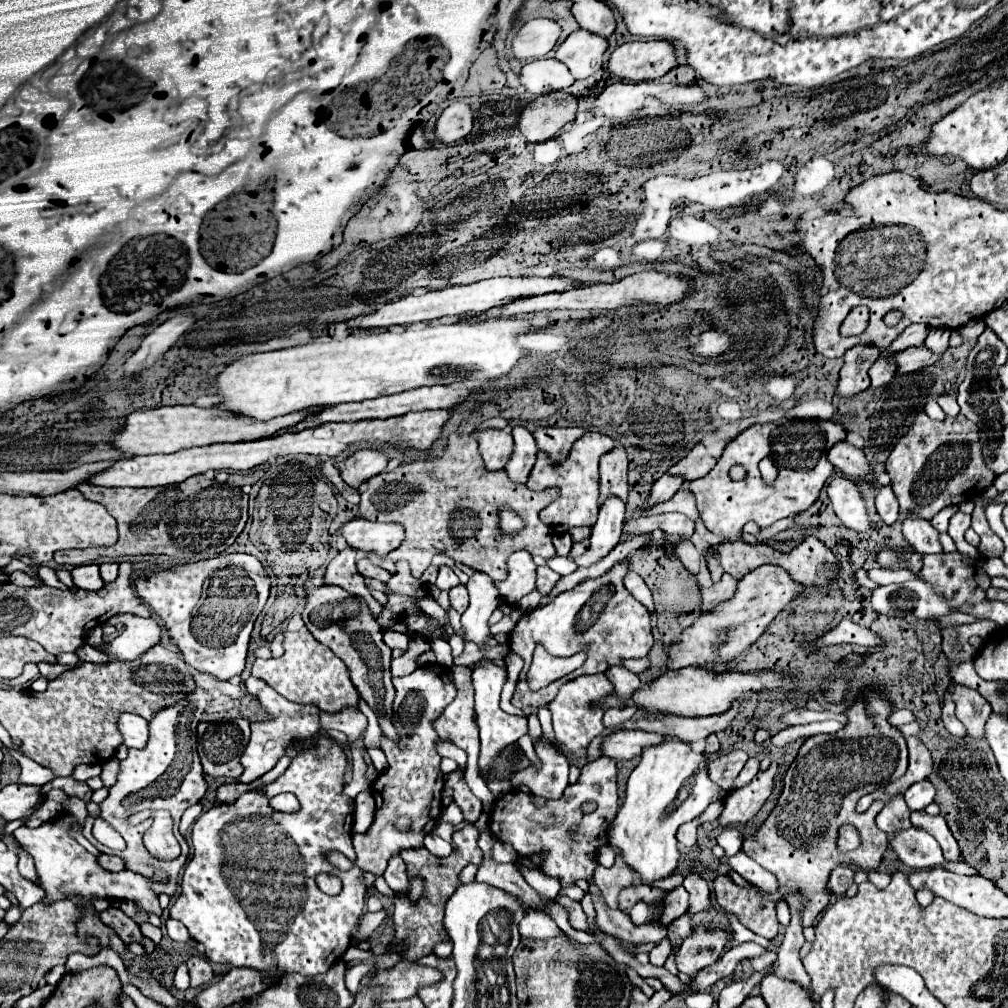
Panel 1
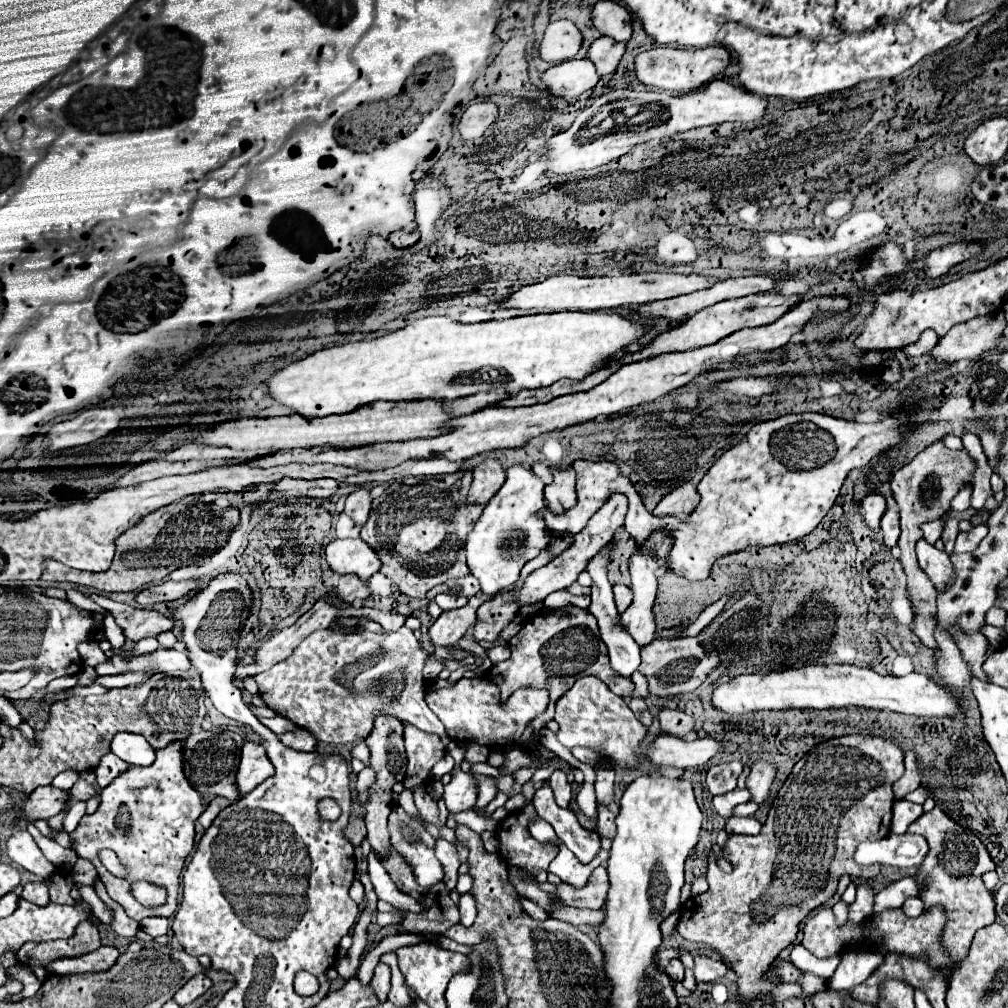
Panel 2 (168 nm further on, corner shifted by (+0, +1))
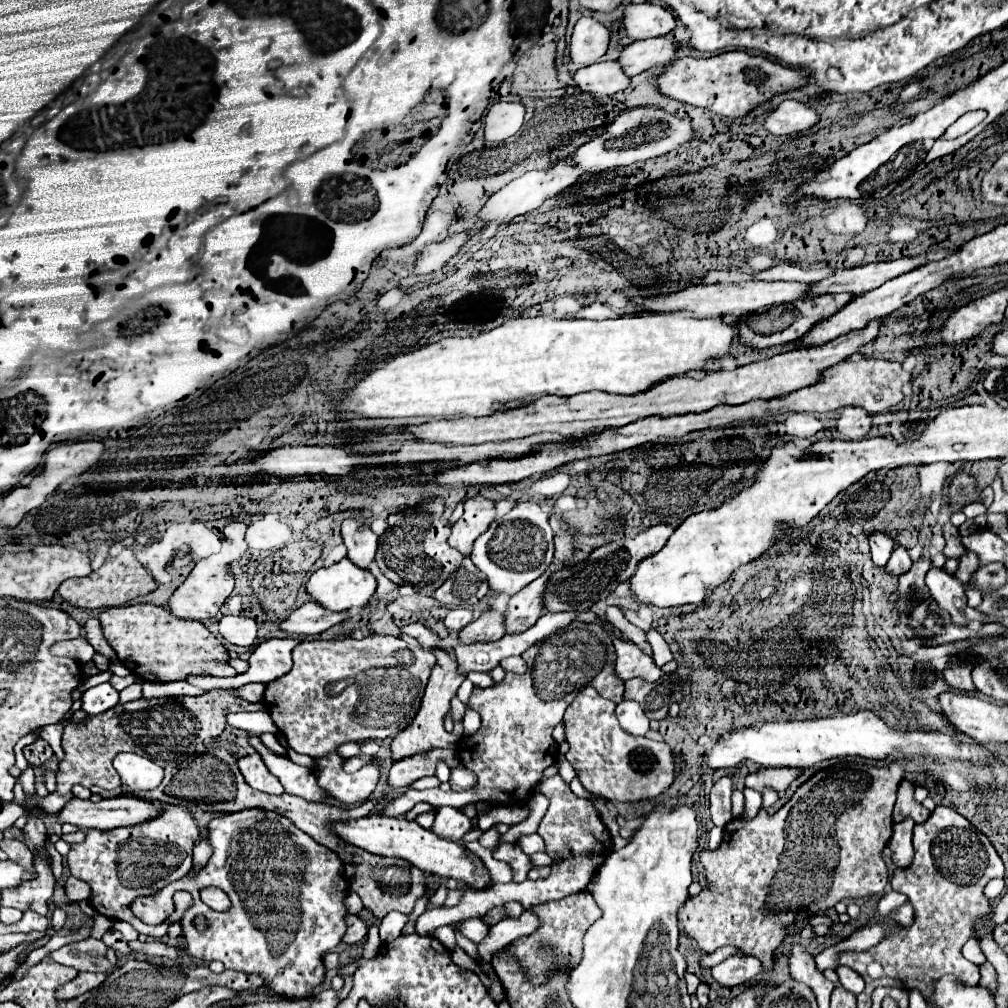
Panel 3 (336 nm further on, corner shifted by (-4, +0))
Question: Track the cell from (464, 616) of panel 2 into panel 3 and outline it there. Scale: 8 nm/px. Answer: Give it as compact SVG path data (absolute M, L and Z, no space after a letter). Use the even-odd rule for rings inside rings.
M436 649L434 655L438 659L438 665L434 667L434 671L428 679L428 687L426 687L426 693L424 693L424 699L422 699L422 705L420 705L416 717L392 741L392 761L402 761L406 757L424 755L424 753L428 753L432 749L440 749L440 747L456 747L456 743L458 743L458 737L450 735L444 729L444 719L450 711L450 701L456 695L456 691L458 691L458 687L462 685L464 679L460 679L458 673L456 673L458 665L456 665L454 657L450 657L446 651L440 651L440 649Z

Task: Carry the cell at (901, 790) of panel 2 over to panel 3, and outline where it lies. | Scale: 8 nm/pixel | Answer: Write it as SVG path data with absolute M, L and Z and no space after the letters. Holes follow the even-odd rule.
M902 781L902 785L898 787L898 799L896 799L896 805L894 805L894 813L892 813L892 819L898 823L898 821L904 821L904 819L912 819L914 823L924 823L932 811L924 809L920 803L914 801L914 785L910 781Z

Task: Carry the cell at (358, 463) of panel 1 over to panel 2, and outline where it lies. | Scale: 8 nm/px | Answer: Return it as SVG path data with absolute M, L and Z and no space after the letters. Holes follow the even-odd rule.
M360 486L360 488L356 488L352 494L348 494L348 498L346 498L346 502L344 502L344 512L346 512L358 526L362 526L362 524L368 520L368 512L370 512L370 508L372 508L370 496L372 496L372 492L370 492L368 488Z

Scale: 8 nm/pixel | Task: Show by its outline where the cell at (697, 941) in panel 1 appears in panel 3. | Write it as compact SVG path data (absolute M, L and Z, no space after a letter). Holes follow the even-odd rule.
M730 957L724 963L712 967L712 977L724 987L748 985L762 973L760 959L756 957Z

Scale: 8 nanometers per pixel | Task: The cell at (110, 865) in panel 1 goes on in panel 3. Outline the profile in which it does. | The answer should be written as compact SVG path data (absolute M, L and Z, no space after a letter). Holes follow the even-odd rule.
M68 877L66 881L66 897L70 903L76 903L80 899L88 899L90 897L90 889L84 881L76 879L76 877Z

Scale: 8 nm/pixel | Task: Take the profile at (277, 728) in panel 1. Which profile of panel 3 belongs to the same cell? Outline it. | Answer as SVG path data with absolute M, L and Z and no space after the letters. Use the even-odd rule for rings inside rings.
M258 753L246 755L238 761L238 769L242 773L242 777L246 779L246 783L252 789L258 789L262 793L270 793L270 795L282 795L284 787L280 785L280 781L268 771L268 767L264 765L262 757Z

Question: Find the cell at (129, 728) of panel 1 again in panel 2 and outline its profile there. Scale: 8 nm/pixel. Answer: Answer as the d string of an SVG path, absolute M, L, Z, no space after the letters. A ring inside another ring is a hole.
M118 732L112 740L112 752L128 764L150 766L154 762L154 748L142 734Z

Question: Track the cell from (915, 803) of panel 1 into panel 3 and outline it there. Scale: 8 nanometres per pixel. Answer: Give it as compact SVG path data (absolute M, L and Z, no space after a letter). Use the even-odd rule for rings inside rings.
M904 819L902 823L894 825L894 833L888 841L888 847L892 849L892 863L896 869L906 869L906 865L912 863L912 827L914 823L910 819Z

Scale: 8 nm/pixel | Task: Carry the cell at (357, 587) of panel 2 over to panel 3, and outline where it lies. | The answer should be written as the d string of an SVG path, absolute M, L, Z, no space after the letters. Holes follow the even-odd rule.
M306 603L300 609L296 609L294 613L290 613L280 623L280 631L286 633L288 639L312 637L312 635L320 635L322 631L330 629L332 625L346 621L348 615L350 615L348 611L332 613L328 609L320 609L318 603Z

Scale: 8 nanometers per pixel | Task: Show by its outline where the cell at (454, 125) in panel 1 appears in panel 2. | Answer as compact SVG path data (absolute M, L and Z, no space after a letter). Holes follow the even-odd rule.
M480 102L480 104L470 104L464 114L460 116L458 122L458 132L464 140L476 140L480 138L496 120L498 108L492 102Z

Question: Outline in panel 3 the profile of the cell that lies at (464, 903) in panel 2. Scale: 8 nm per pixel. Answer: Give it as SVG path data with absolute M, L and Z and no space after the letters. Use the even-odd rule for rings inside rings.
M468 919L460 925L460 933L470 941L482 941L488 935L488 927L480 919Z

